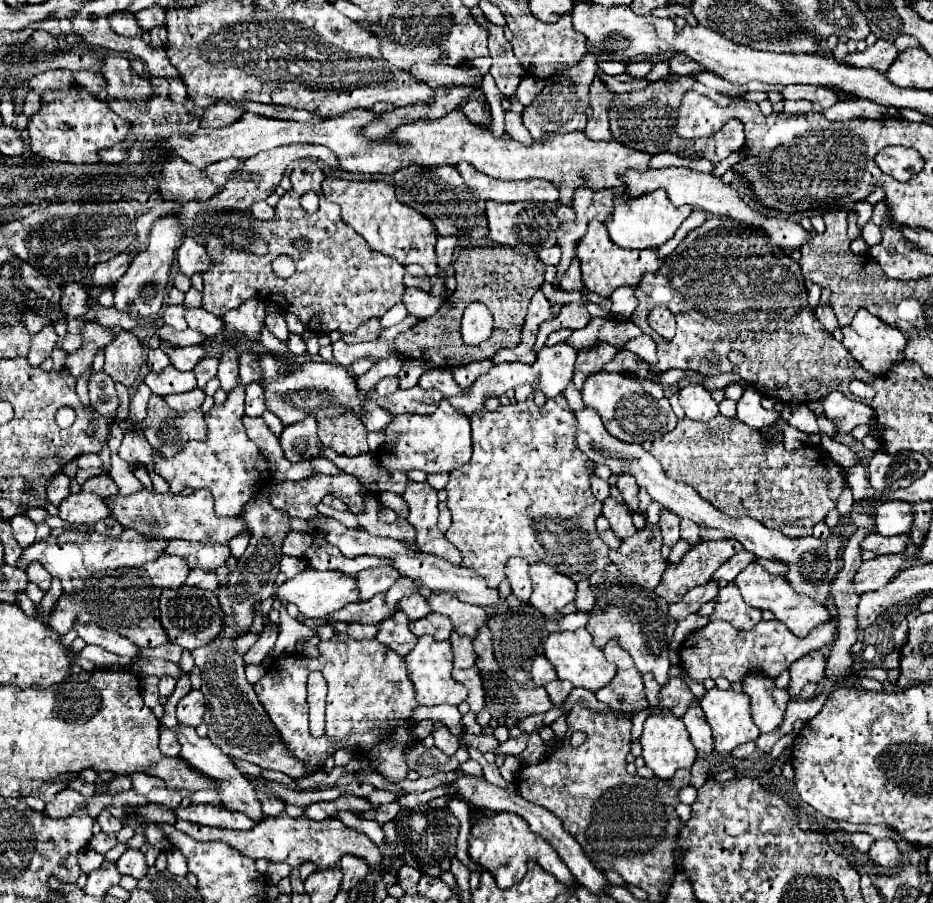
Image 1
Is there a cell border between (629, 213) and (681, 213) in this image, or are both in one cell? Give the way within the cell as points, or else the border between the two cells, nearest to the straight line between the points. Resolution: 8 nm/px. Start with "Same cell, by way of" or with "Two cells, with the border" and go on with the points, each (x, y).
Same cell, by way of (654, 214)

